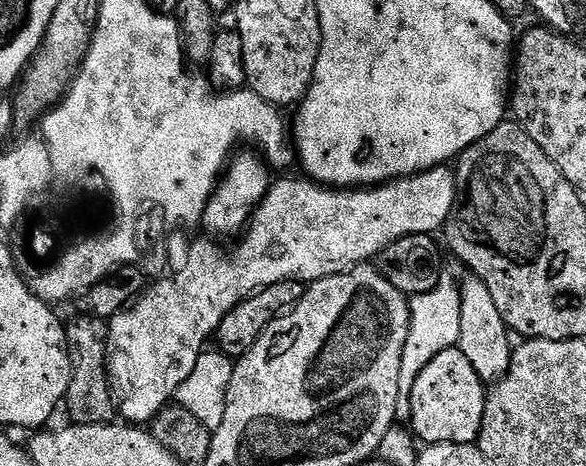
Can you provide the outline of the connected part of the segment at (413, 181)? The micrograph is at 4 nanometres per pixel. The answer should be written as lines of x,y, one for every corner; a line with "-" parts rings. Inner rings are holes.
448,166
432,167
430,171
421,171
418,175
409,175
405,179
394,179
391,183
382,183
375,187
368,189
334,189
332,187
324,186
320,183
314,183
308,178
300,177
301,179
281,179
272,184
268,193
263,197
261,204
253,210
253,217
249,221
248,227
245,228
243,234
240,236
237,248
228,255
221,246
218,245
212,238
200,237
193,244
189,244
184,234
177,233
168,240
169,251
173,254
173,259
177,263
185,263
177,272
174,273
170,279
161,279
157,284
150,286
132,305
125,308
112,319
108,320
109,324
109,387
113,390
113,397
115,400
116,410
119,412
126,424
129,425
149,425
154,422
154,419
167,404
176,396
179,385
183,385
183,381
187,381
187,377
191,377
191,369
195,369
195,361
199,361
199,357
206,350
209,338
212,337
216,331
224,324
225,318
235,310
237,305
249,299
253,295
260,293
279,282
287,282
289,280
297,280
298,282
308,285
326,279
332,275
342,275
344,271
352,271
360,268
360,263
376,260
380,251
385,251
387,245
391,245
395,241
399,241
408,235
433,235
440,232
444,228
445,222
449,219
449,214
452,213
454,207
457,206
459,192
457,190
456,174

